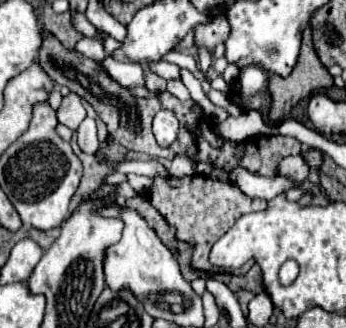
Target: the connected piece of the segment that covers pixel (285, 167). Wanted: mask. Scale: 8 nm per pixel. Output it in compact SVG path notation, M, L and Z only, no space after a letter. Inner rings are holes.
M290 156L290 158L284 158L278 166L278 172L280 174L288 174L290 178L294 178L298 184L302 180L306 180L306 174L308 174L308 168L302 160L302 156Z

